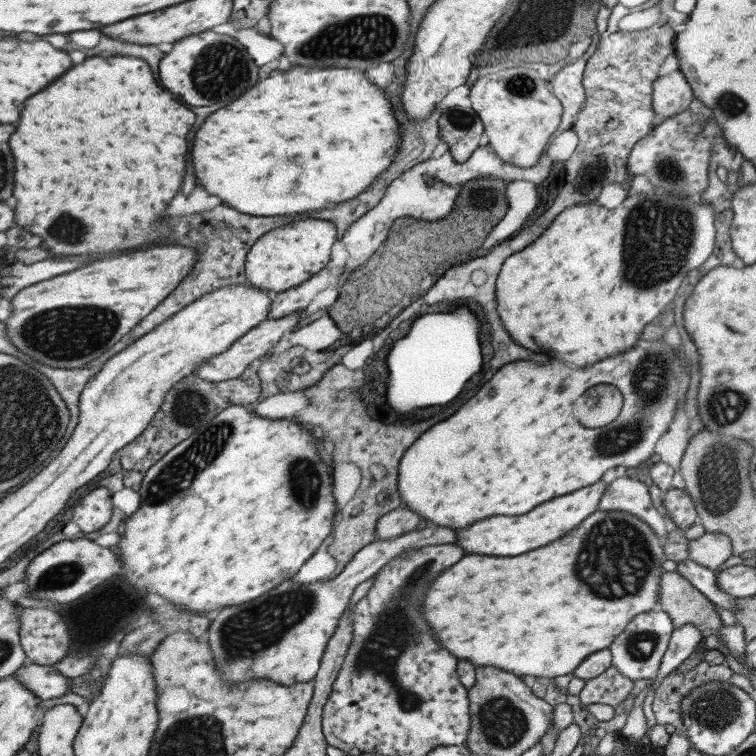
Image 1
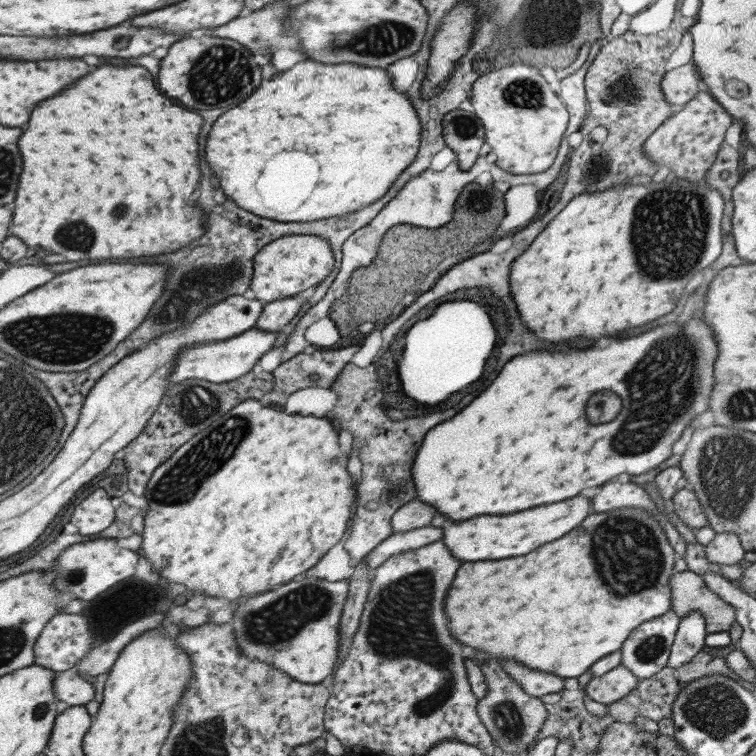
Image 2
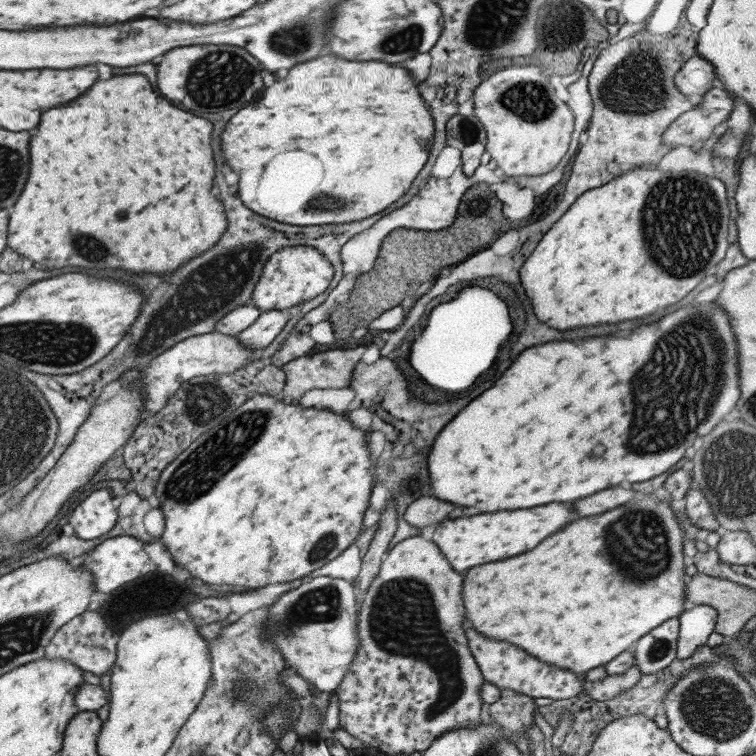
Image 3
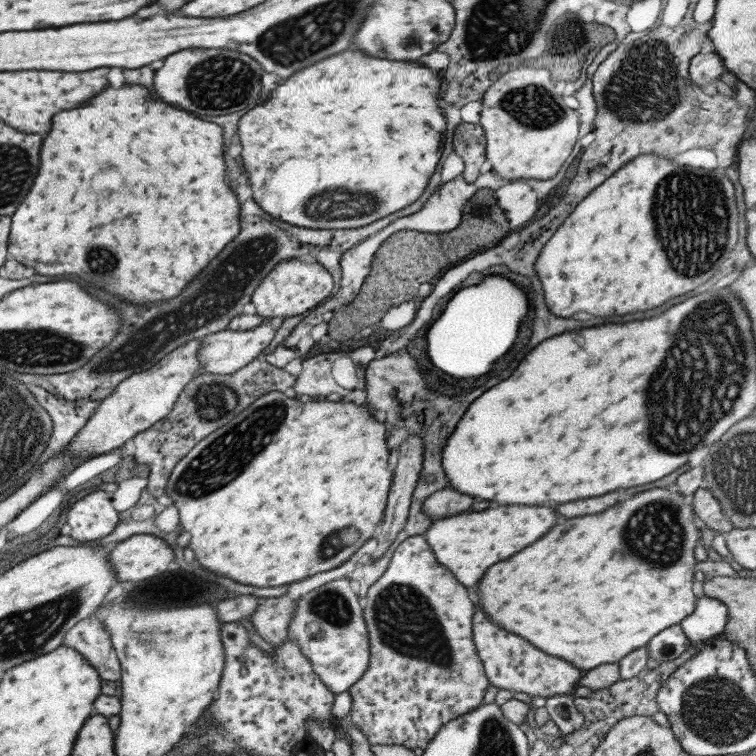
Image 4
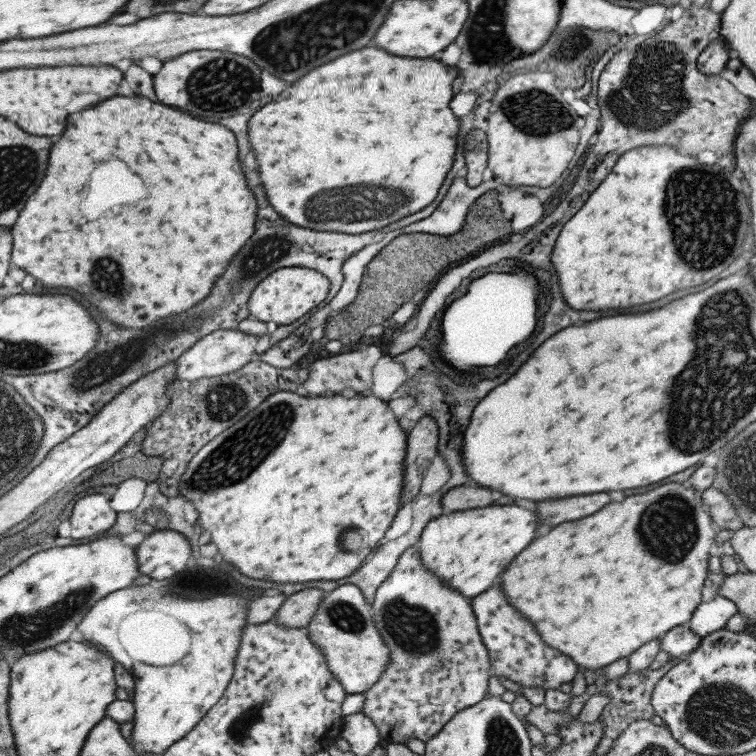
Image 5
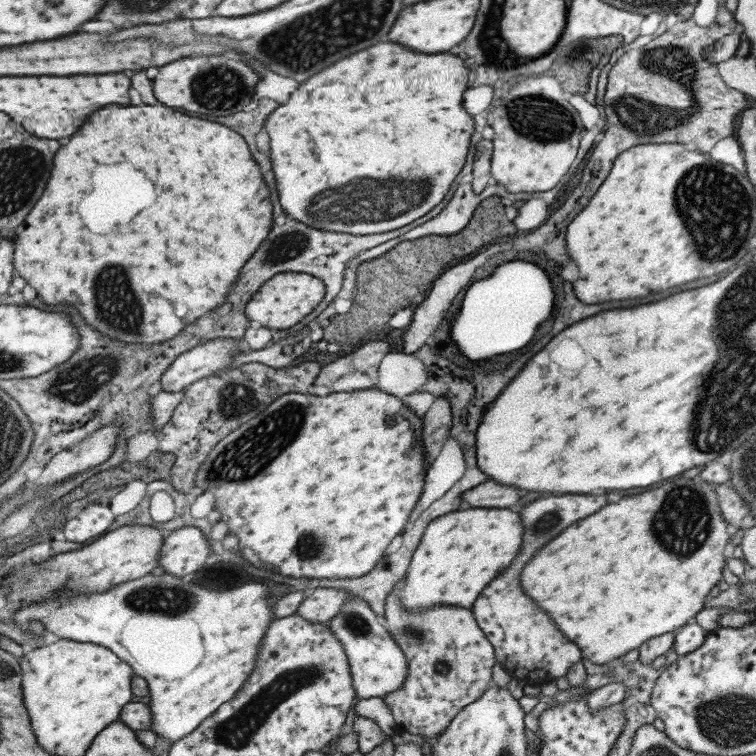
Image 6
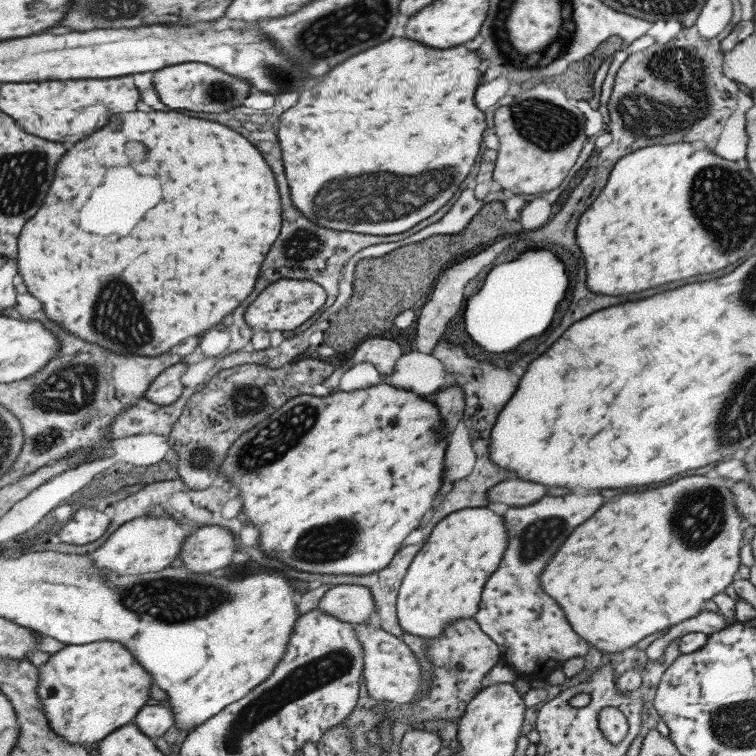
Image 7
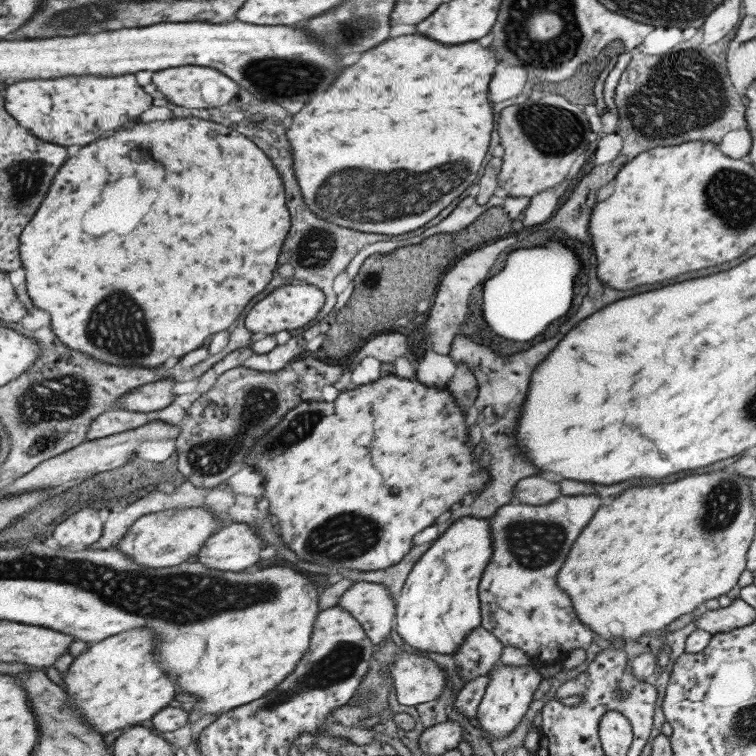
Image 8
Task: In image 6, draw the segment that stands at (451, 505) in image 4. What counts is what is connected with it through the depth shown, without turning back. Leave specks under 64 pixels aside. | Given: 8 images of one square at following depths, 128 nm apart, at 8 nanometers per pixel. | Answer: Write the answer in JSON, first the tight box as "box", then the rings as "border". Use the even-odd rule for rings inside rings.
{"box":[461,480,519,508],"border":[[[493,480],[479,484],[477,488],[465,492],[461,496],[461,506],[471,508],[507,508],[519,500],[519,490],[513,486],[501,486]]]}

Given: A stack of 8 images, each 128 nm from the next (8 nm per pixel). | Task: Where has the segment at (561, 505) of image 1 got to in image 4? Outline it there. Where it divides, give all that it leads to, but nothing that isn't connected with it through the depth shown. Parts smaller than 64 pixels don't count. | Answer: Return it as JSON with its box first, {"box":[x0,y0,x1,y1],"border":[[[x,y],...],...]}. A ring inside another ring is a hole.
{"box":[425,506,555,588],"border":[[[499,506],[435,520],[425,531],[427,546],[437,564],[443,565],[465,588],[473,588],[485,570],[535,542],[555,524],[555,512],[545,506]]]}

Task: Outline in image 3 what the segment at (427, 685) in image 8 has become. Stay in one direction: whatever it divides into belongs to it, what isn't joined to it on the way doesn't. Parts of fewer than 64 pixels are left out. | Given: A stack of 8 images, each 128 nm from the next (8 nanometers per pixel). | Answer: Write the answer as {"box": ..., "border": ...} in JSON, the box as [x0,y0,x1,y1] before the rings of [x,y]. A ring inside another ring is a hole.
{"box":[262,577,359,694],"border":[[[307,577],[303,584],[285,592],[273,604],[267,605],[267,620],[262,636],[276,646],[275,650],[280,652],[287,667],[294,669],[299,677],[315,686],[316,690],[322,690],[327,694],[334,693],[356,656],[359,645],[358,605],[354,601],[354,595],[352,582],[343,578]]]}

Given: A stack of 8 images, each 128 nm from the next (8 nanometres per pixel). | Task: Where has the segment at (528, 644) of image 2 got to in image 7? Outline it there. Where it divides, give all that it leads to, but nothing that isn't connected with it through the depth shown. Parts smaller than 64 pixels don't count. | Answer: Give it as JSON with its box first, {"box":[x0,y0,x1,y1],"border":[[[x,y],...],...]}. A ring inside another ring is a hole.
{"box":[539,474,743,653],"border":[[[705,474],[675,478],[671,484],[645,492],[621,494],[573,530],[555,552],[555,560],[551,558],[543,568],[539,582],[559,602],[580,638],[601,652],[620,653],[643,637],[694,617],[705,600],[733,582],[739,568],[743,517],[735,507],[731,483],[716,474]]]}

